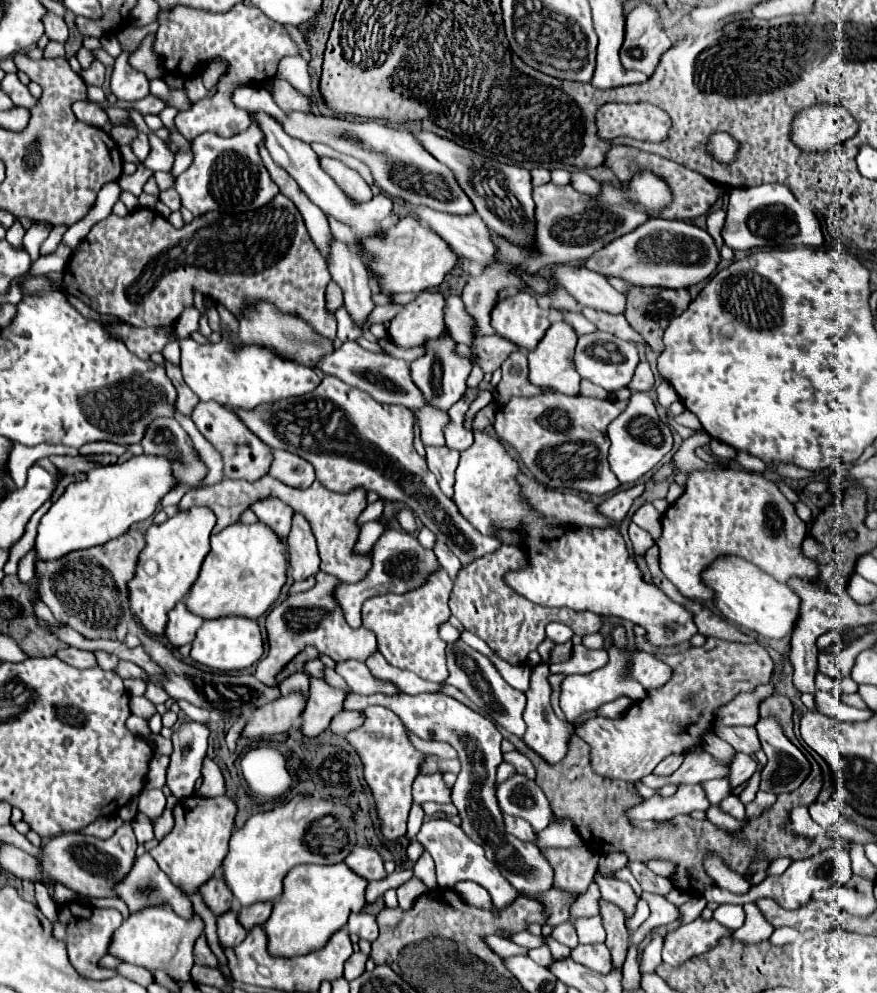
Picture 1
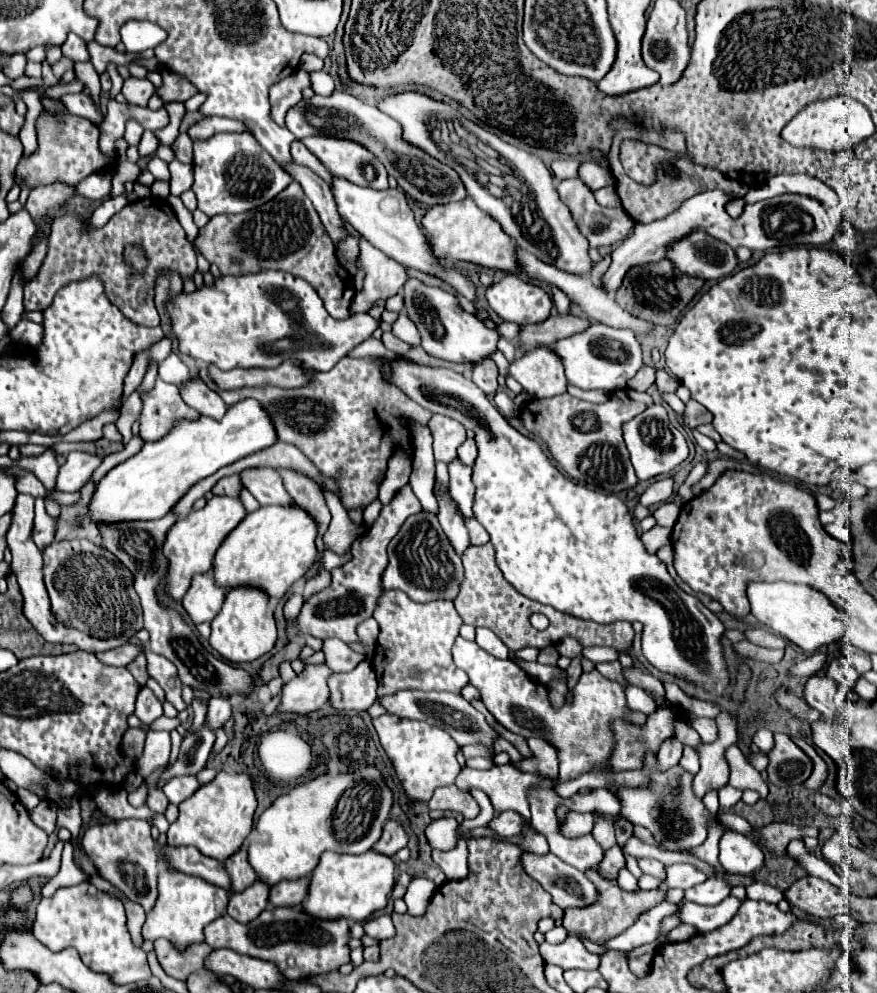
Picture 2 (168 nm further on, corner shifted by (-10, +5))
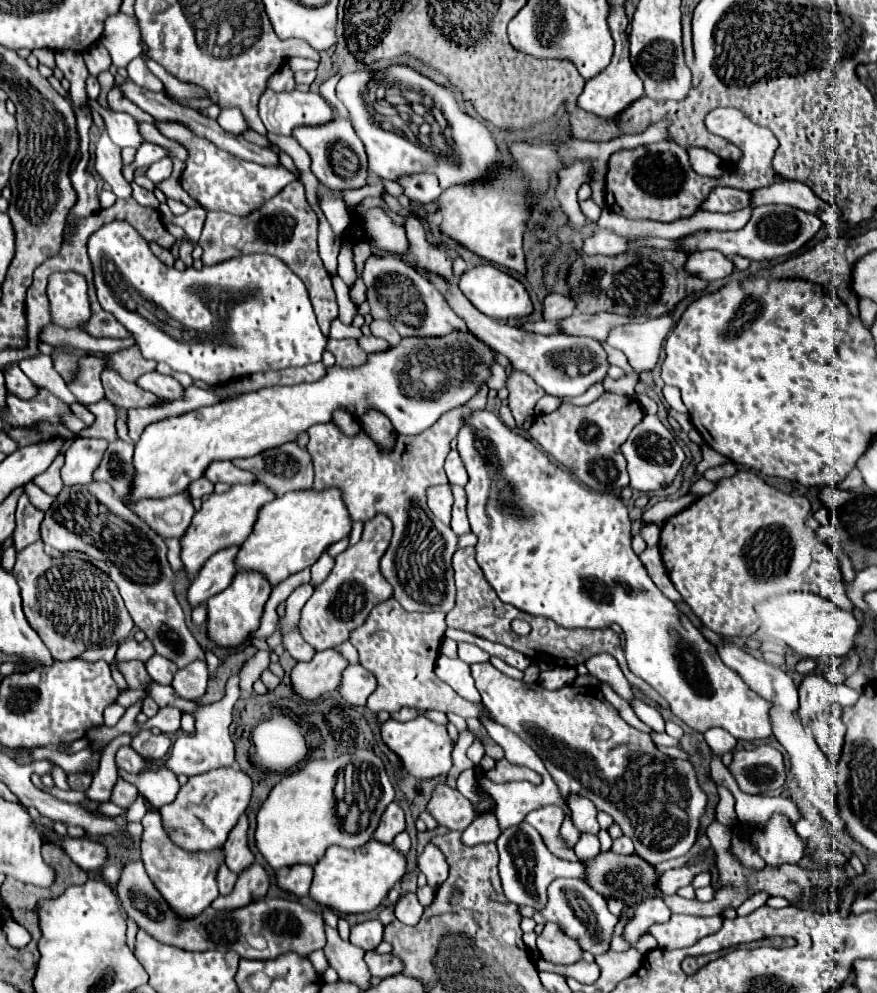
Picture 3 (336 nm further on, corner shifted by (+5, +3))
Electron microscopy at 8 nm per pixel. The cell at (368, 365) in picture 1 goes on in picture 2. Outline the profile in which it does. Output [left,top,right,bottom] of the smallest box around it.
[373,356,727,696]

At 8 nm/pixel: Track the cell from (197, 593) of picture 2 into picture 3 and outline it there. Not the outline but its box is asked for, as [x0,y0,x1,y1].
[188,546,240,608]

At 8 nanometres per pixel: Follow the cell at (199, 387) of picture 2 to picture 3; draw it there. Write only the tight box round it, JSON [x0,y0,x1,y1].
[136,372,184,400]

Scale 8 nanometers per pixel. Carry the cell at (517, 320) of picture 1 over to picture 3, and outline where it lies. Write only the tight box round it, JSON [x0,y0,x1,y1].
[458,264,532,320]

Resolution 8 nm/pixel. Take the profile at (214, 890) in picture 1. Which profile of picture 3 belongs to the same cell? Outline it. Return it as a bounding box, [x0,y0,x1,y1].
[226,814,254,874]

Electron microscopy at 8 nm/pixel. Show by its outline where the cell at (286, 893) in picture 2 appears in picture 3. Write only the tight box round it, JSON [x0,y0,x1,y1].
[276,864,314,898]

